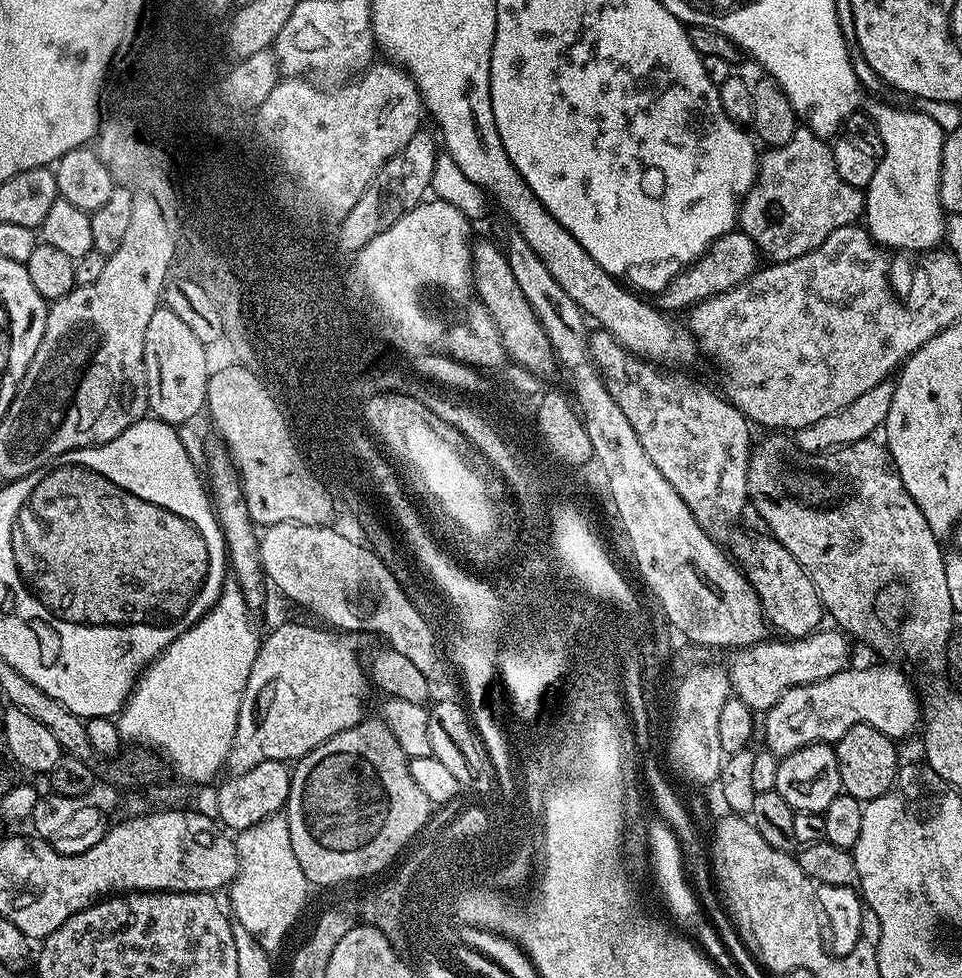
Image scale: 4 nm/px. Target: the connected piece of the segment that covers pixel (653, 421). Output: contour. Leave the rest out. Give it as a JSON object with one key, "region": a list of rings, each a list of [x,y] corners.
{"region":[[[596,330],[589,335],[588,352],[592,355],[592,360],[596,363],[596,368],[600,372],[600,377],[604,380],[606,390],[610,390],[610,396],[614,398],[614,402],[618,402],[619,408],[622,409],[622,414],[626,414],[626,419],[629,420],[630,426],[634,426],[634,434],[638,434],[638,442],[642,442],[642,450],[646,450],[646,455],[650,457],[650,462],[654,462],[654,466],[658,466],[662,478],[666,478],[666,482],[670,482],[670,486],[674,486],[674,490],[678,490],[678,494],[682,498],[682,502],[689,507],[700,527],[705,529],[709,536],[720,538],[724,528],[728,528],[740,515],[744,512],[744,507],[747,509],[750,504],[748,494],[748,462],[753,455],[752,436],[748,433],[750,429],[750,421],[747,416],[744,416],[734,407],[731,400],[725,398],[719,391],[711,392],[708,388],[702,388],[698,384],[691,384],[688,380],[683,380],[680,376],[671,376],[671,371],[665,370],[663,367],[657,366],[641,357],[633,356],[628,349],[623,346],[610,335],[609,332]]]}

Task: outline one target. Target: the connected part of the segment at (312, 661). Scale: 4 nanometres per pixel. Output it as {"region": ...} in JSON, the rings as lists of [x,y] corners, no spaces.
{"region":[[[280,624],[268,637],[259,641],[256,657],[254,658],[254,666],[250,670],[250,678],[246,678],[246,686],[244,693],[240,696],[240,709],[238,710],[238,726],[234,730],[234,738],[232,739],[232,749],[228,751],[226,768],[229,773],[245,772],[254,766],[258,766],[258,762],[270,762],[271,760],[282,760],[285,762],[295,762],[301,760],[306,753],[314,750],[322,742],[326,742],[330,738],[334,738],[334,734],[338,734],[342,730],[352,728],[365,719],[364,712],[364,695],[370,688],[370,676],[360,665],[360,660],[356,657],[356,652],[343,640],[343,635],[337,634],[335,631],[329,630],[327,627],[310,628],[306,624]]]}

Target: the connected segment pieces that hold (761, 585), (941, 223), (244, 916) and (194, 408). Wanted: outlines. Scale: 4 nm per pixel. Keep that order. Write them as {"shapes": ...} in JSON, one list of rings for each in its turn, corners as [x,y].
{"shapes":[[[[763,535],[742,541],[735,559],[758,594],[760,604],[764,607],[765,621],[771,627],[773,624],[780,631],[777,633],[784,638],[811,636],[821,627],[820,619],[825,619],[826,616],[824,605],[818,598],[818,590],[810,574],[806,574],[806,570],[798,566],[798,558],[794,558],[794,554],[790,554],[790,550],[772,539],[771,535]]],[[[888,104],[877,110],[876,128],[880,131],[884,152],[882,148],[876,161],[874,178],[870,178],[870,186],[864,192],[863,223],[876,239],[876,243],[885,250],[891,250],[893,253],[931,253],[937,247],[935,244],[945,239],[946,213],[940,204],[940,171],[946,128],[924,112],[911,112],[908,108],[891,108]]],[[[287,815],[267,816],[262,822],[236,832],[234,843],[240,865],[236,879],[227,889],[227,903],[233,917],[246,927],[266,951],[274,952],[301,917],[301,902],[308,904],[310,900],[308,879],[306,874],[302,874],[302,866],[298,866],[294,846],[290,846]]],[[[163,306],[156,308],[154,314],[150,314],[150,323],[146,326],[146,346],[144,347],[144,365],[146,366],[146,386],[148,387],[148,412],[151,413],[155,419],[164,420],[167,424],[173,426],[184,426],[196,415],[203,413],[205,411],[208,402],[208,377],[210,373],[206,368],[206,350],[205,345],[202,342],[202,338],[197,338],[197,336],[192,333],[192,331],[181,322],[178,318],[178,314],[174,314],[174,310],[165,308]]]]}

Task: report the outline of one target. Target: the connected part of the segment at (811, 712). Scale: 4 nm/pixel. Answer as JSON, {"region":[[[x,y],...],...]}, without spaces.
{"region":[[[892,664],[868,668],[849,667],[829,679],[792,687],[765,713],[764,740],[767,751],[778,758],[806,745],[835,744],[850,727],[868,724],[895,740],[910,735],[922,720],[922,704],[909,678]]]}

